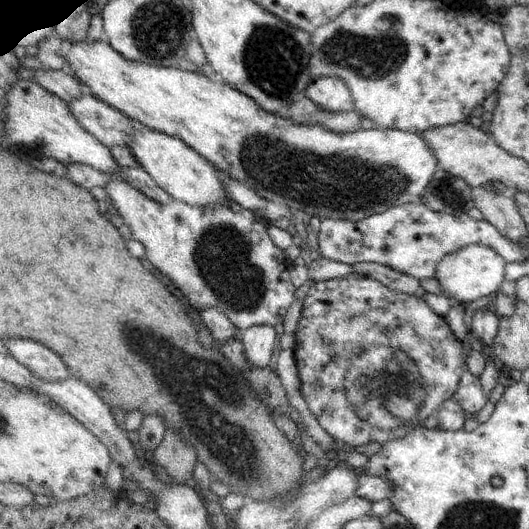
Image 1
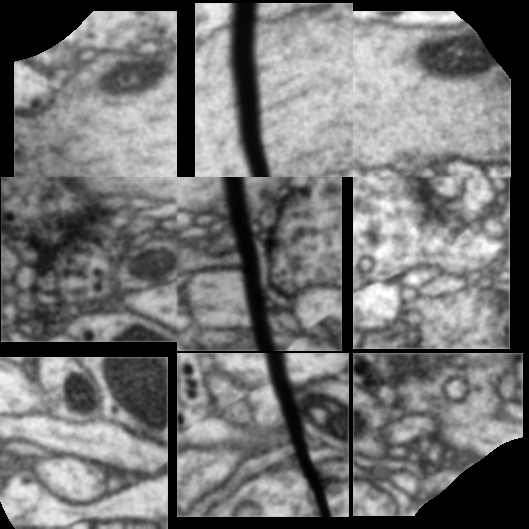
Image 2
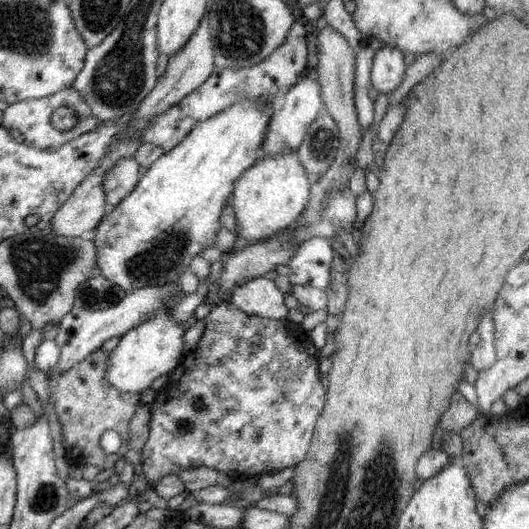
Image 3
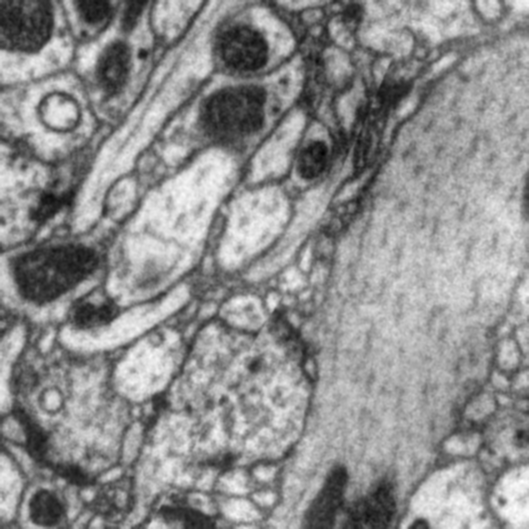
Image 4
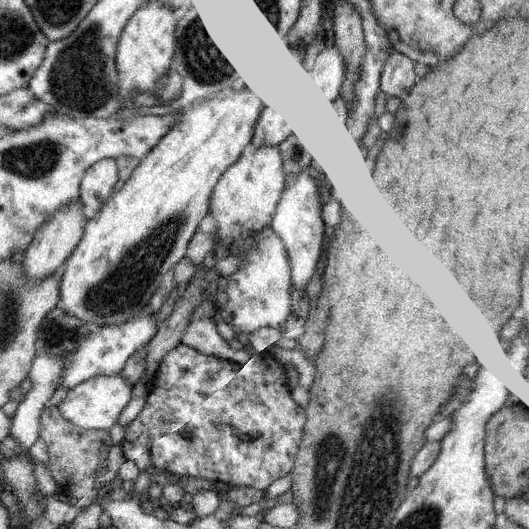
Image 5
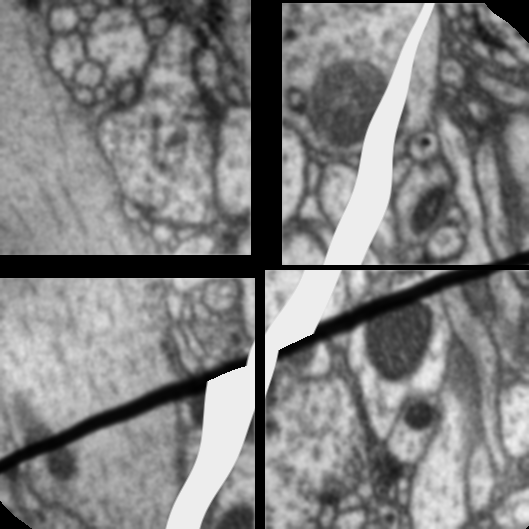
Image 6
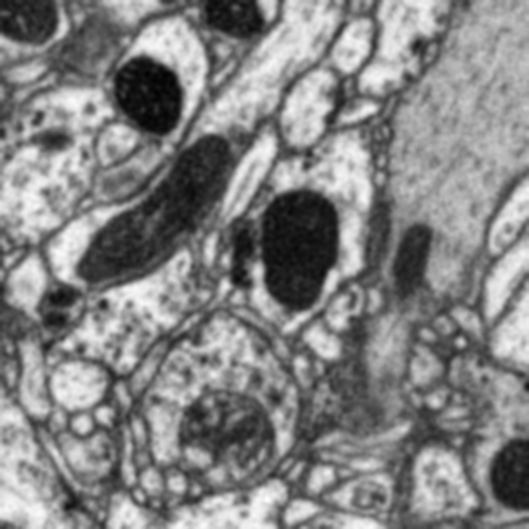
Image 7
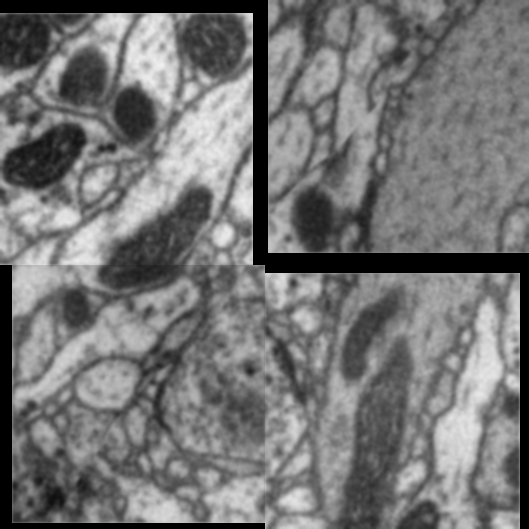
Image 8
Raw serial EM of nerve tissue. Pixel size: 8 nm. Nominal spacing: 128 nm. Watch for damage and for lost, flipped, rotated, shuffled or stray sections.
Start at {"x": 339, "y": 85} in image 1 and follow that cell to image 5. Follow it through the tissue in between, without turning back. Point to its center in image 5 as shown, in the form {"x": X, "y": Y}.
{"x": 97, "y": 183}

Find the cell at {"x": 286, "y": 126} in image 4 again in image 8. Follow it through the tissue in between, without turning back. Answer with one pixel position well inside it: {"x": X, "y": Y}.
{"x": 319, "y": 79}

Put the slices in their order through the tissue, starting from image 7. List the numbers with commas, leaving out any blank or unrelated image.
7, 1, 8, 5, 3, 4, 2, 6

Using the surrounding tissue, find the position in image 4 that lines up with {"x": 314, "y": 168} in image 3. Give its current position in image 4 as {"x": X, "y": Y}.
{"x": 304, "y": 177}

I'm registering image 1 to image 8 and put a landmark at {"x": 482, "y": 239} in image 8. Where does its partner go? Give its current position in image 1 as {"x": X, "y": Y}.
{"x": 84, "y": 363}

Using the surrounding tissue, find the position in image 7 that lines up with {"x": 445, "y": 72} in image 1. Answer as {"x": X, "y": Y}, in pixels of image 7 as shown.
{"x": 10, "y": 187}

